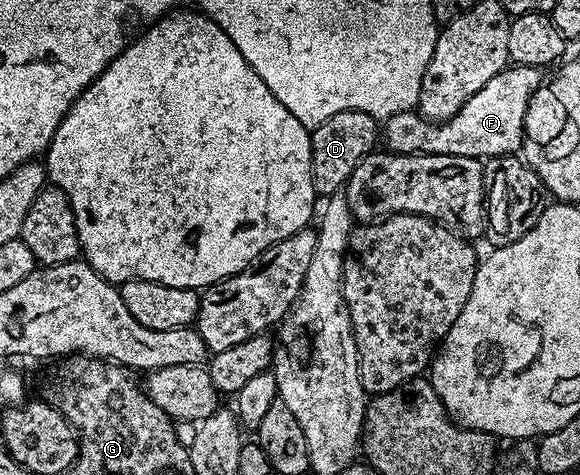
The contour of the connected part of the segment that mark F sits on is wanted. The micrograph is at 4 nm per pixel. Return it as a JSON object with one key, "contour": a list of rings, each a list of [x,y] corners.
{"contour":[[[515,65],[501,70],[473,99],[447,121],[429,121],[418,111],[397,113],[381,125],[381,141],[393,153],[432,153],[490,159],[510,157],[523,148],[523,124],[529,99],[544,84],[544,70],[533,65]]]}

